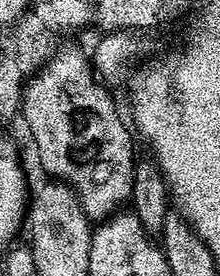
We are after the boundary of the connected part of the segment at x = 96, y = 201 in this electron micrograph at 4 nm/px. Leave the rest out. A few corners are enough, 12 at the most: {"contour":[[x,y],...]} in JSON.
{"contour":[[89,52],[27,80],[36,155],[92,221],[132,198],[138,155]]}

